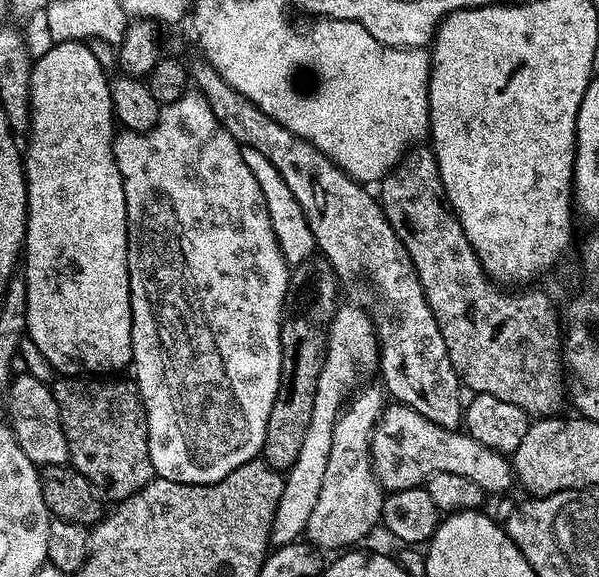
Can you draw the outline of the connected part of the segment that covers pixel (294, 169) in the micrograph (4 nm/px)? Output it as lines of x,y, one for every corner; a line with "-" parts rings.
203,62
198,69
195,67
192,80
238,143
260,150
280,170
306,214
317,251
330,261
339,277
358,276
362,268
370,275
370,284
378,295
378,313
375,311
372,319
380,341
380,377
385,391
389,395
391,392
397,403
424,413
432,422
461,429
464,396
462,400
458,393
460,381
450,361
444,334
428,306
426,289
418,280
408,250
394,233
375,193
373,196
366,189
369,187
353,180
317,146
264,114
247,96
237,92
213,64

